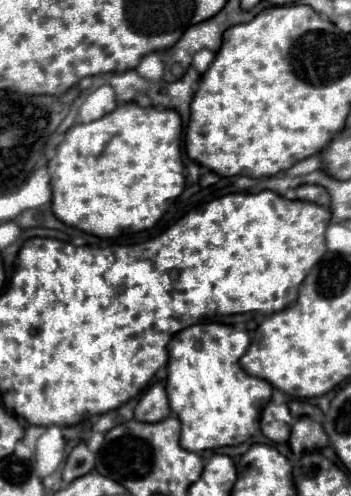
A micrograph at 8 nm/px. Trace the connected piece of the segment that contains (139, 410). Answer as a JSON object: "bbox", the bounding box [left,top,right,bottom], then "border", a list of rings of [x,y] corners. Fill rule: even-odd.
{"bbox":[135,382,171,422],"border":[[[163,382],[151,384],[151,386],[143,392],[143,396],[139,398],[139,404],[137,404],[137,408],[135,408],[135,418],[137,418],[137,420],[155,422],[155,420],[167,418],[169,414],[171,414],[171,408],[169,408],[165,384],[163,384]]]}

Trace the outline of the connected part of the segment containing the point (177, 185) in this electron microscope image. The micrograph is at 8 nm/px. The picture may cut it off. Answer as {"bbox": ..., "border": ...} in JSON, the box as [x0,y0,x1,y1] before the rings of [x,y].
{"bbox":[47,102,185,238],"border":[[[125,102],[121,106],[117,106],[113,112],[109,112],[107,116],[93,120],[89,124],[77,124],[73,128],[67,130],[65,140],[57,146],[55,156],[49,160],[47,164],[49,174],[51,174],[51,188],[53,188],[53,214],[65,222],[67,226],[75,226],[87,234],[99,236],[99,238],[115,238],[121,234],[135,234],[135,232],[143,232],[153,228],[159,218],[165,214],[167,210],[167,200],[175,200],[185,186],[185,176],[183,176],[183,162],[181,162],[181,116],[175,110],[159,110],[155,106],[139,106],[137,102]]]}

